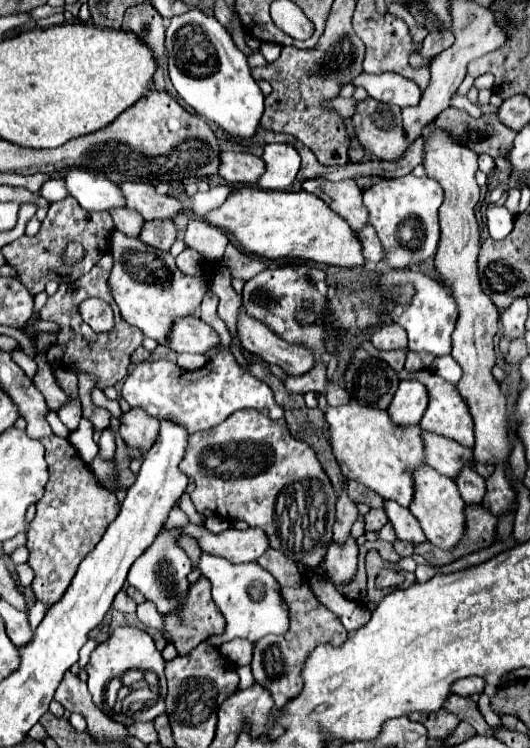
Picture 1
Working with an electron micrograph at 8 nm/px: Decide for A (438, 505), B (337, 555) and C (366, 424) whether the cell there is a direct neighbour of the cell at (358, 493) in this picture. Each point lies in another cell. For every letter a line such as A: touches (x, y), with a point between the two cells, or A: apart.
A: apart
B: apart
C: touches (367, 487)

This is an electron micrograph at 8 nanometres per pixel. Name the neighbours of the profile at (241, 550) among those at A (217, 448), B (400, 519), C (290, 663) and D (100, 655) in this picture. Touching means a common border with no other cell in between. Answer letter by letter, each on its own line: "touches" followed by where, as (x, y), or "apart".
A: touches (263, 532)
B: apart
C: touches (262, 554)
D: apart

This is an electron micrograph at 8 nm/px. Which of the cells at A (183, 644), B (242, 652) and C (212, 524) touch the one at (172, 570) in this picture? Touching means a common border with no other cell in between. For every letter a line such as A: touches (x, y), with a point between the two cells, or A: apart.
A: touches (184, 603)
B: apart
C: apart

